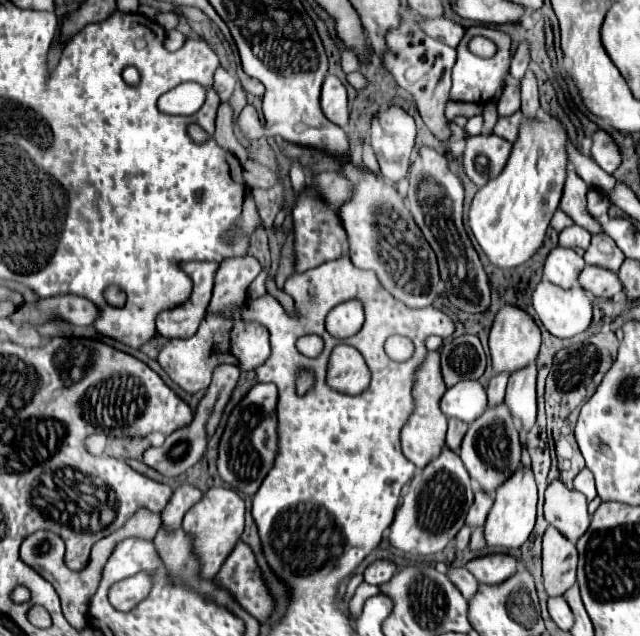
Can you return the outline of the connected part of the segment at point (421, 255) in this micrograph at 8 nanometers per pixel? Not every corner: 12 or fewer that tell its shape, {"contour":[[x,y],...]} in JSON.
{"contour":[[365,170],[339,208],[351,262],[405,306],[441,294],[399,192]]}

